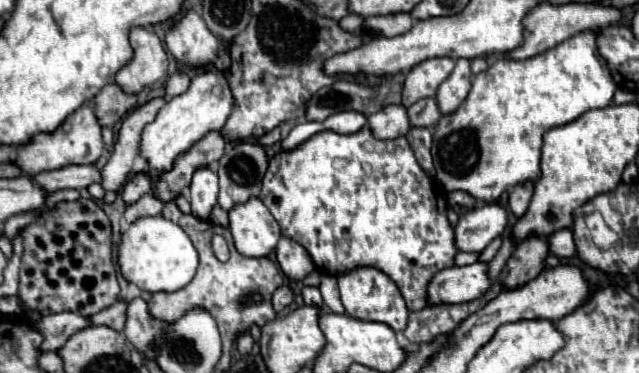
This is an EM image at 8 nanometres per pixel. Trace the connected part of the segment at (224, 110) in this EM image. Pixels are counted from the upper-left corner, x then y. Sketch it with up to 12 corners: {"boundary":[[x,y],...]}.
{"boundary":[[222,71],[194,75],[146,125],[140,155],[172,169],[236,101]]}

